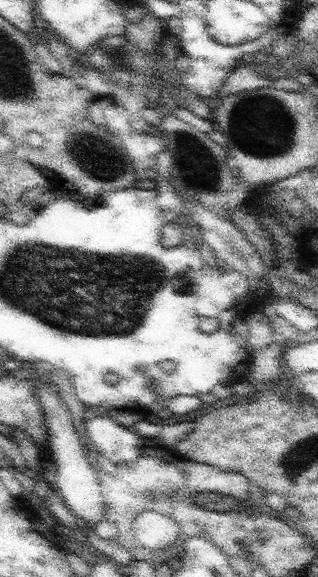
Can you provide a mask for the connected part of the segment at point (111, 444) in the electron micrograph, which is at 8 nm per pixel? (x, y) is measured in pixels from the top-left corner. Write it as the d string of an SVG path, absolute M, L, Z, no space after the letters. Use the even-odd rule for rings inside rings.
M94 417L85 421L89 442L96 452L105 455L112 467L136 461L144 452L140 432L124 426L112 417Z

